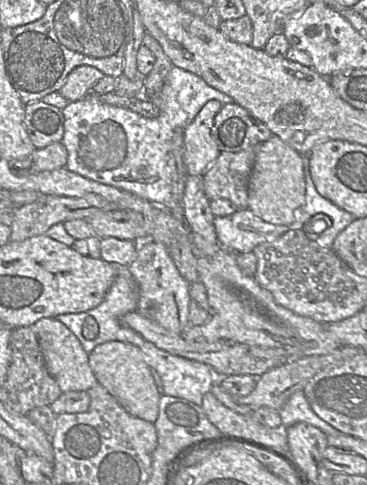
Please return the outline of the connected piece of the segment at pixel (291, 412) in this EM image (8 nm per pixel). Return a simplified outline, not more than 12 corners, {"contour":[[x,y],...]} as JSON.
{"contour":[[297,391],[278,411],[282,429],[303,422],[326,435],[343,435]]}

